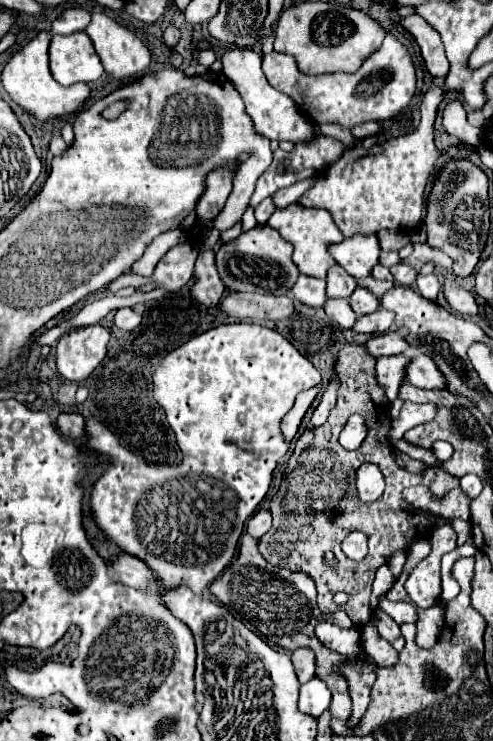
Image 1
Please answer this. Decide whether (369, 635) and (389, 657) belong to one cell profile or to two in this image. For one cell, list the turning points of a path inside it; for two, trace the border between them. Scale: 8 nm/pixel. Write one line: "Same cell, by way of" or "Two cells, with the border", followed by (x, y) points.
Same cell, by way of (375, 650)

